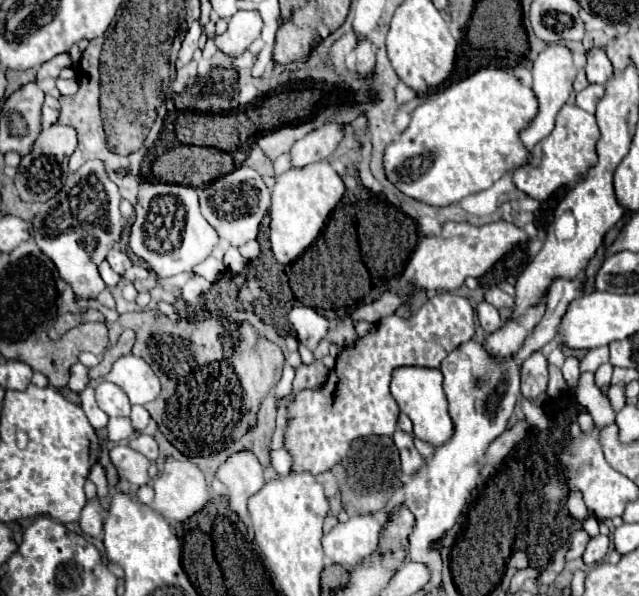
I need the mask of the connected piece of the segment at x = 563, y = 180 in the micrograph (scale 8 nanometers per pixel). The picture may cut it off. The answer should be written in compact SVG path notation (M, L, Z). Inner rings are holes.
M564 104L562 110L558 112L554 132L536 144L536 148L530 154L530 160L524 166L514 170L514 184L530 198L544 202L560 186L570 186L580 182L586 176L588 168L596 164L594 146L598 136L600 130L592 114L580 110L578 106Z

